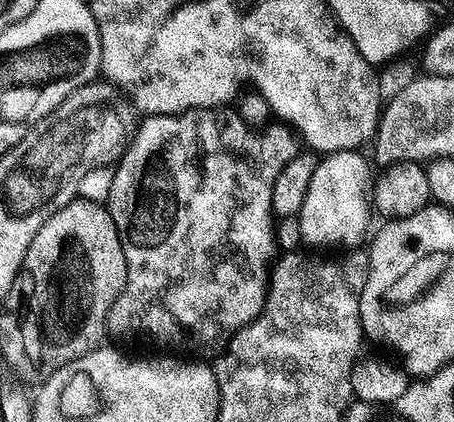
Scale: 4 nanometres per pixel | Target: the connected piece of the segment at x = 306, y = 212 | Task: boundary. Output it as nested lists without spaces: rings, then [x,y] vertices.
[[[341,150],[335,154],[327,154],[315,165],[312,172],[312,182],[304,196],[304,204],[296,215],[300,224],[302,241],[307,247],[322,248],[318,246],[342,246],[338,248],[354,248],[359,245],[362,233],[370,222],[372,215],[372,174],[370,178],[371,163],[362,159],[363,155],[356,150]]]

